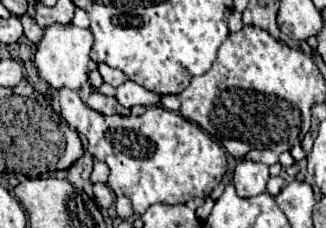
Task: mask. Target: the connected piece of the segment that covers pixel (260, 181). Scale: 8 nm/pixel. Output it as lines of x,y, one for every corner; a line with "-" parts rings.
243,159
235,167
235,187
239,197
253,197
265,191
269,179
269,167
251,159

